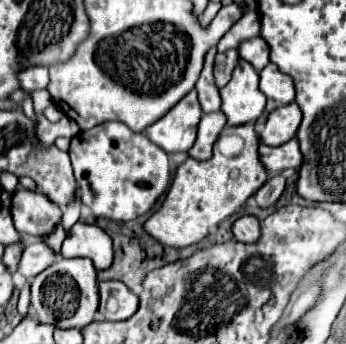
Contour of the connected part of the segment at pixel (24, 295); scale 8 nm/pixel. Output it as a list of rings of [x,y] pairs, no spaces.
[[[27,283],[24,289],[21,291],[17,303],[17,310],[18,312],[24,317],[30,305],[30,284]]]

